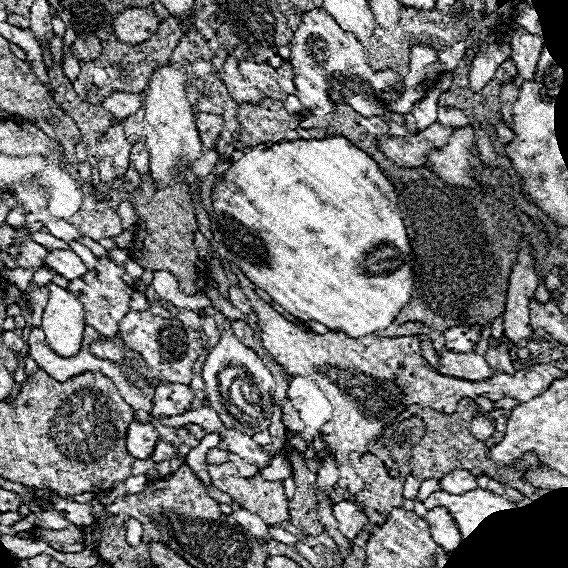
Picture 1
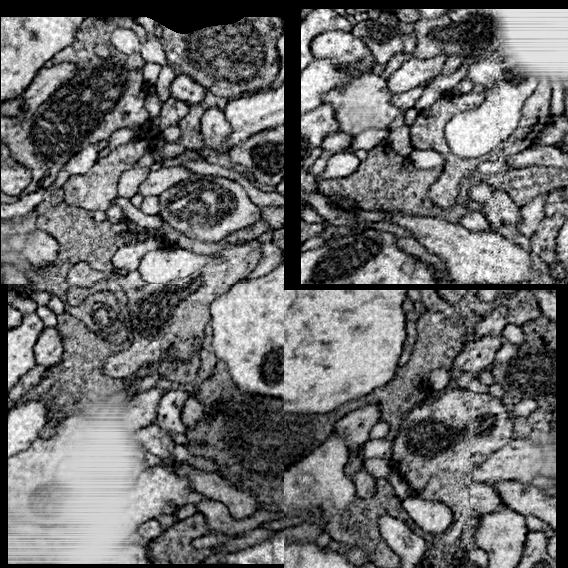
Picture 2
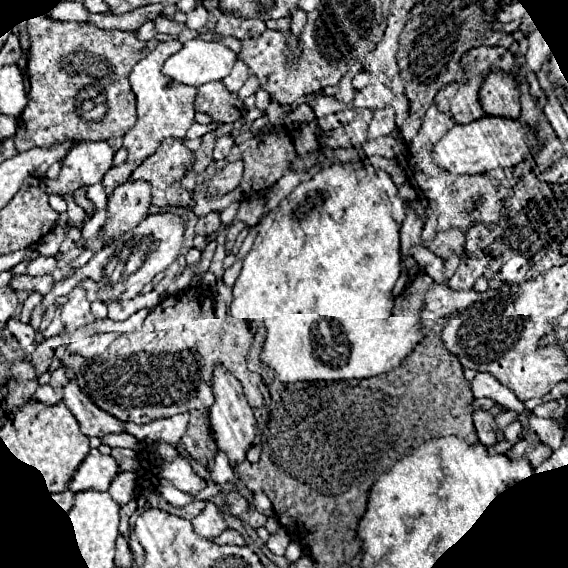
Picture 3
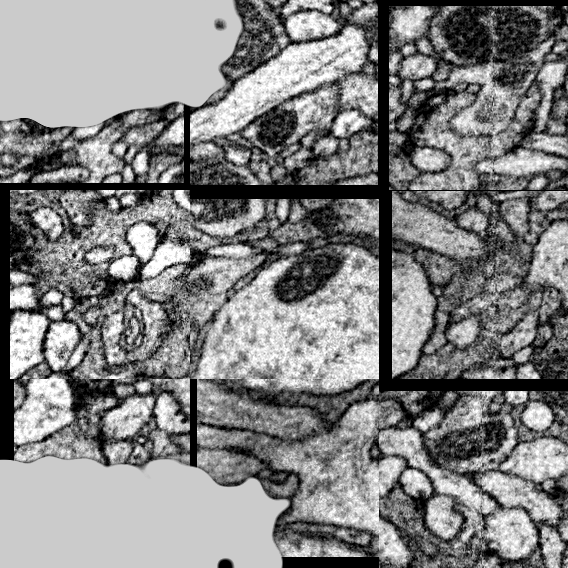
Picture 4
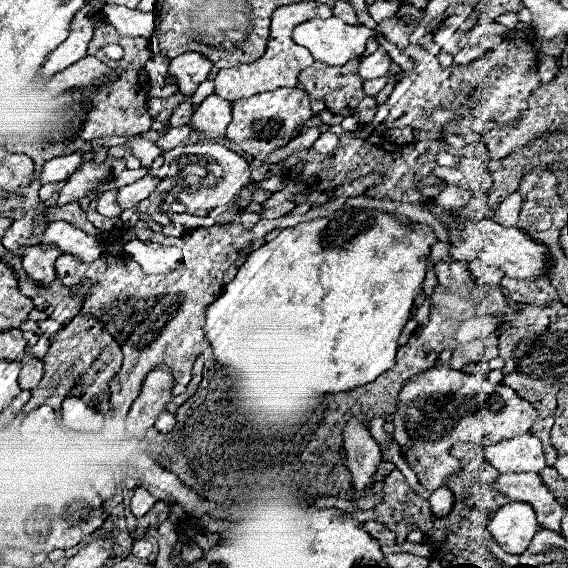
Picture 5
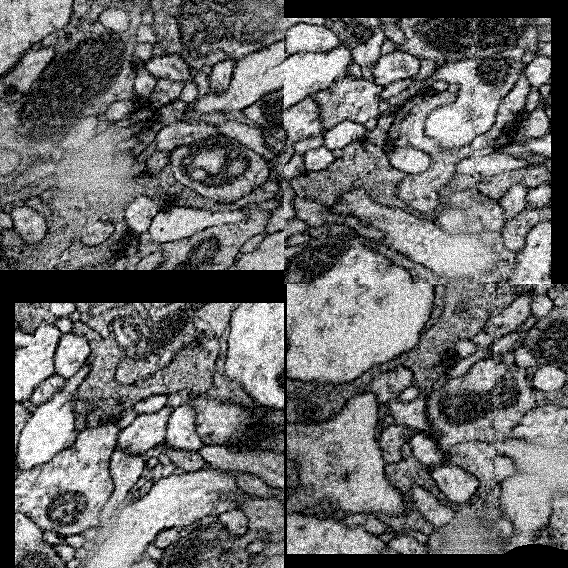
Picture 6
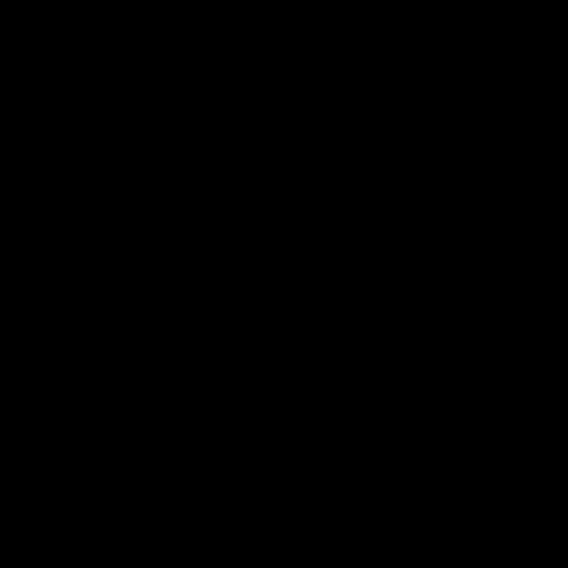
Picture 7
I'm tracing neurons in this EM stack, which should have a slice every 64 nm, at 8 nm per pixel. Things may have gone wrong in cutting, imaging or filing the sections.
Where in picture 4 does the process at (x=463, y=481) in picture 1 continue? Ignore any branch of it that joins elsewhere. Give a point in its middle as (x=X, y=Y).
(x=63, y=336)

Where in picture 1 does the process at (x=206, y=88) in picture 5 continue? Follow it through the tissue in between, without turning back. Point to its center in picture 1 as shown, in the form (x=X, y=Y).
(x=207, y=418)

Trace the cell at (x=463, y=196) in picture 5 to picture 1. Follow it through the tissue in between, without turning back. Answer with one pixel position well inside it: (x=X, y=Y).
(x=139, y=155)

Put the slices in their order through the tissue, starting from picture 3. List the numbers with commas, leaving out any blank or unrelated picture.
3, 5, 1, 2, 6, 4

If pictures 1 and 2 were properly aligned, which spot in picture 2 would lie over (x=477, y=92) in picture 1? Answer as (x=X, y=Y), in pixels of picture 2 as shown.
(x=377, y=524)

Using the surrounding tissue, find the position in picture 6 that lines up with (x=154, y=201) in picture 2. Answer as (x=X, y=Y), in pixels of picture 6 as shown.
(x=163, y=160)

